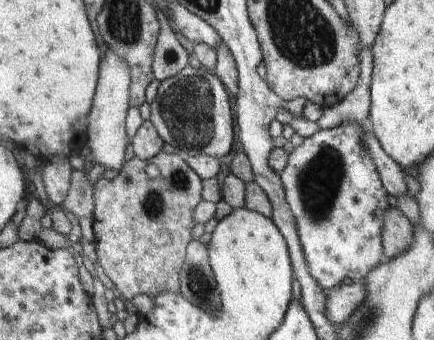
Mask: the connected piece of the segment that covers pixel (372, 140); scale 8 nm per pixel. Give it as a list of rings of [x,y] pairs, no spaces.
[[[364,132],[363,140],[367,152],[376,164],[377,172],[388,194],[396,198],[407,195],[405,176],[408,172],[402,169],[392,158],[389,158],[373,132]]]

